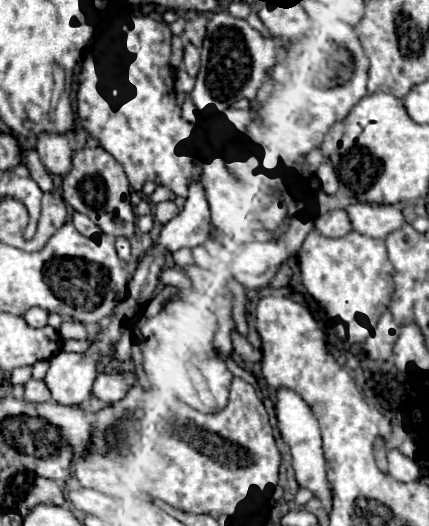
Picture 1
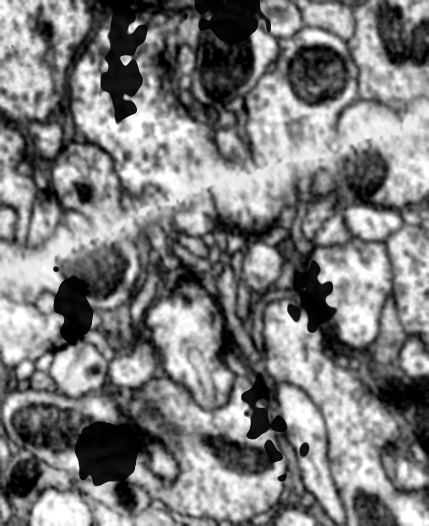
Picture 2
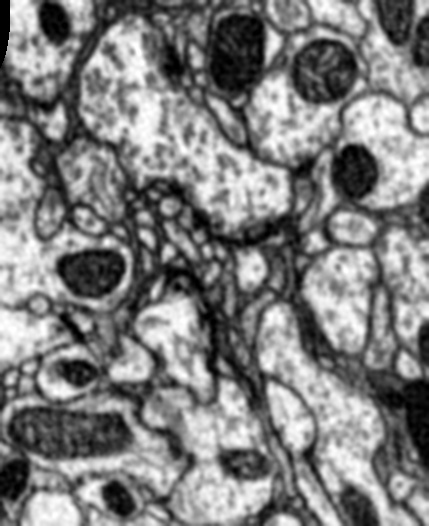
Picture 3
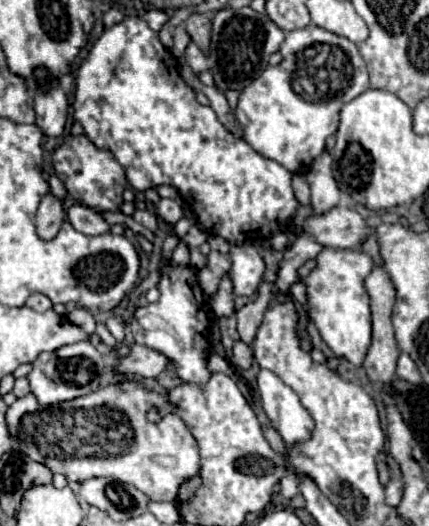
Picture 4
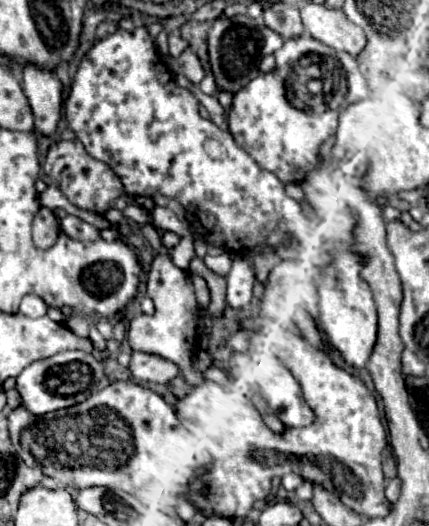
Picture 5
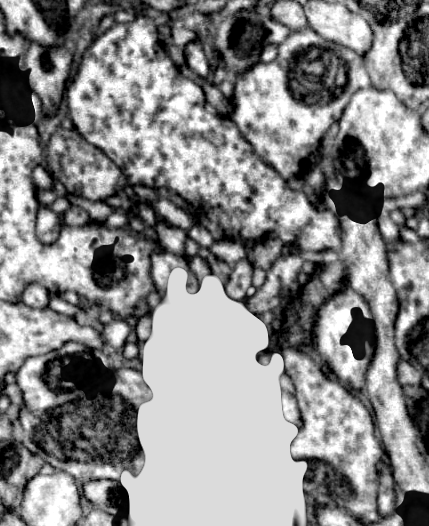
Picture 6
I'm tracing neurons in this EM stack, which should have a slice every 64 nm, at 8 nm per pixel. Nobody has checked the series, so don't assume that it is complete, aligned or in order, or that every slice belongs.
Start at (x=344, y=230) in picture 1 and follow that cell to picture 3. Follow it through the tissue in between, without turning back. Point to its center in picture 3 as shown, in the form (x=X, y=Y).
(x=314, y=242)

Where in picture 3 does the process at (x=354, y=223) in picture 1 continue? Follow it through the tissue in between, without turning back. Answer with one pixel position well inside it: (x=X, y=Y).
(x=347, y=227)

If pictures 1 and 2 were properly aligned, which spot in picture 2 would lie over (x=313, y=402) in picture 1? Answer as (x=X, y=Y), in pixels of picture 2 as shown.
(x=319, y=404)

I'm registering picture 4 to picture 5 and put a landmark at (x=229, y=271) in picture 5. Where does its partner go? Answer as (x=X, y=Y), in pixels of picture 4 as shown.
(x=233, y=263)

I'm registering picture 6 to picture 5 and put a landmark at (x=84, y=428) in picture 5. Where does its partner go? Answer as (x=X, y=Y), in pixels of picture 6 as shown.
(x=88, y=420)

